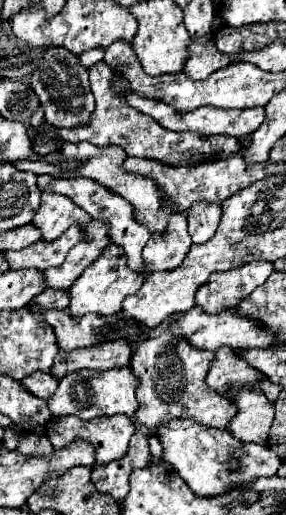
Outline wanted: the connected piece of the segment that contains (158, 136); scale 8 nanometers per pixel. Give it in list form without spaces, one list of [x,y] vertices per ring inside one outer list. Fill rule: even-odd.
[[[97,62],[89,68],[89,84],[91,84],[91,92],[95,96],[95,114],[91,114],[91,122],[87,122],[87,126],[73,126],[67,130],[55,130],[55,138],[63,140],[63,142],[91,142],[95,146],[111,146],[117,144],[121,146],[129,156],[135,158],[151,158],[151,160],[159,160],[163,164],[171,164],[171,166],[187,166],[189,164],[189,156],[191,156],[191,164],[193,164],[193,154],[199,154],[199,160],[207,160],[211,154],[223,154],[223,156],[231,156],[239,150],[239,140],[231,138],[231,136],[219,136],[219,138],[201,138],[197,134],[189,134],[189,132],[171,132],[163,126],[159,126],[151,116],[135,110],[133,106],[127,106],[127,94],[123,90],[115,90],[113,82],[115,80],[125,80],[123,74],[111,70],[111,66],[107,66],[107,62]]]

